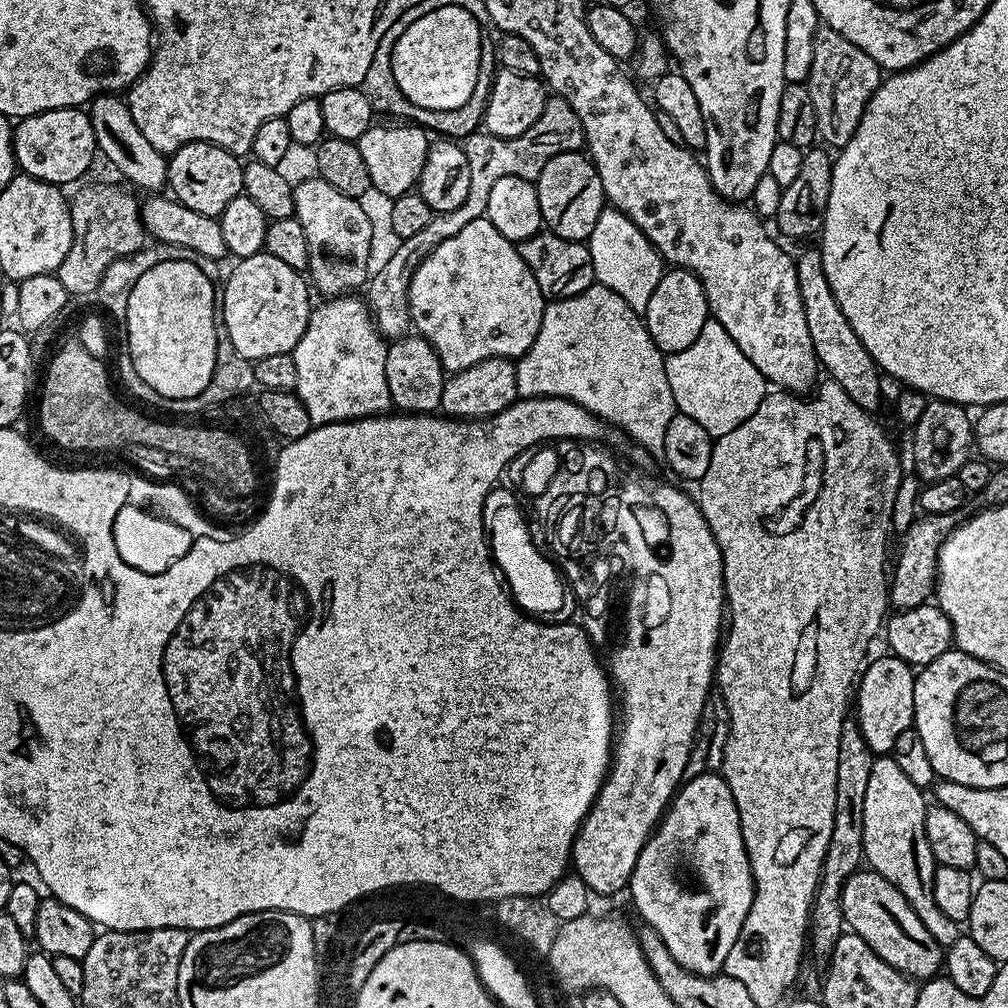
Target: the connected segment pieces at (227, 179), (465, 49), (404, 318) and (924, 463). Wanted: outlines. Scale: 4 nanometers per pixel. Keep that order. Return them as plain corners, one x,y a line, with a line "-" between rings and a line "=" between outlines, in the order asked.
195,140
184,144
177,152
167,157
168,183
172,188
171,195
190,210
198,210
198,214
217,218
244,192
244,164
233,152
210,144
206,140
=
460,8
432,12
428,20
410,25
392,49
392,69
406,98
434,111
458,110
474,92
478,82
482,26
464,16
=
553,95
545,99
544,112
538,118
538,122
530,126
530,130
514,138
492,136
486,130
477,130
462,140
462,147
466,154
466,162
470,162
470,190
466,193
462,206
449,212
433,214
430,223
419,234
414,234
414,238
406,238
395,245
397,248
389,254
388,261
377,272
375,269
367,281
368,310
372,314
373,324
385,341
391,342
409,335
413,323
408,295
410,282
418,266
435,248
442,246
446,238
454,238
454,234
458,234
458,230
465,226
470,226
470,222
485,219
490,190
494,187
494,182
498,182
498,178
517,176
534,182
542,174
542,166
546,166
550,158
567,152
579,152
585,147
585,142
582,122
574,114
574,110
560,96
=
945,400
927,401
920,420
912,428
912,460
923,483
959,475
962,466
970,459
970,450
974,444
974,424
967,412
969,411
960,404

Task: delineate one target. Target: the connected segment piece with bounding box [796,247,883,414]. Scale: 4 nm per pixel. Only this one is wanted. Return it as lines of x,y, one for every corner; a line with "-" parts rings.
819,247
808,248
800,256
797,255
796,273
811,344
814,346
821,369
823,371
825,369
829,379
838,382
842,390
845,390
858,406
867,412
877,413
882,402
882,374
873,356
854,333
848,316
842,314
841,307
838,306
837,299
830,290
828,275
825,274
823,251

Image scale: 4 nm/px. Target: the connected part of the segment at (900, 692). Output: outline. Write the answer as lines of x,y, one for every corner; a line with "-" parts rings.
891,654
870,664
863,669
854,692
854,719
873,753
888,754
894,746
894,738
898,738
902,730
913,727
916,677
908,663

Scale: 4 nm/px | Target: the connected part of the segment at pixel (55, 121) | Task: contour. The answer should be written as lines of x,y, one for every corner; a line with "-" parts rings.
80,106
23,117
15,125
12,149
16,155
17,169
23,175
33,176
57,186
79,181
80,176
87,174
92,159
97,159
98,156
91,115

